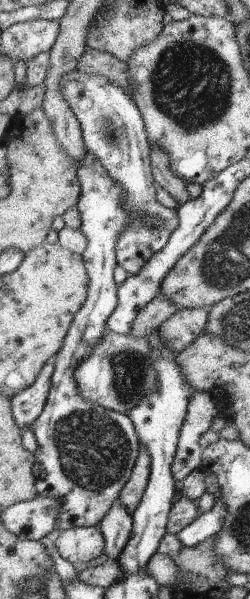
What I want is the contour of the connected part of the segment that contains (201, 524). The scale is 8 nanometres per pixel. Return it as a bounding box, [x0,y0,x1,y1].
[175,497,227,547]

